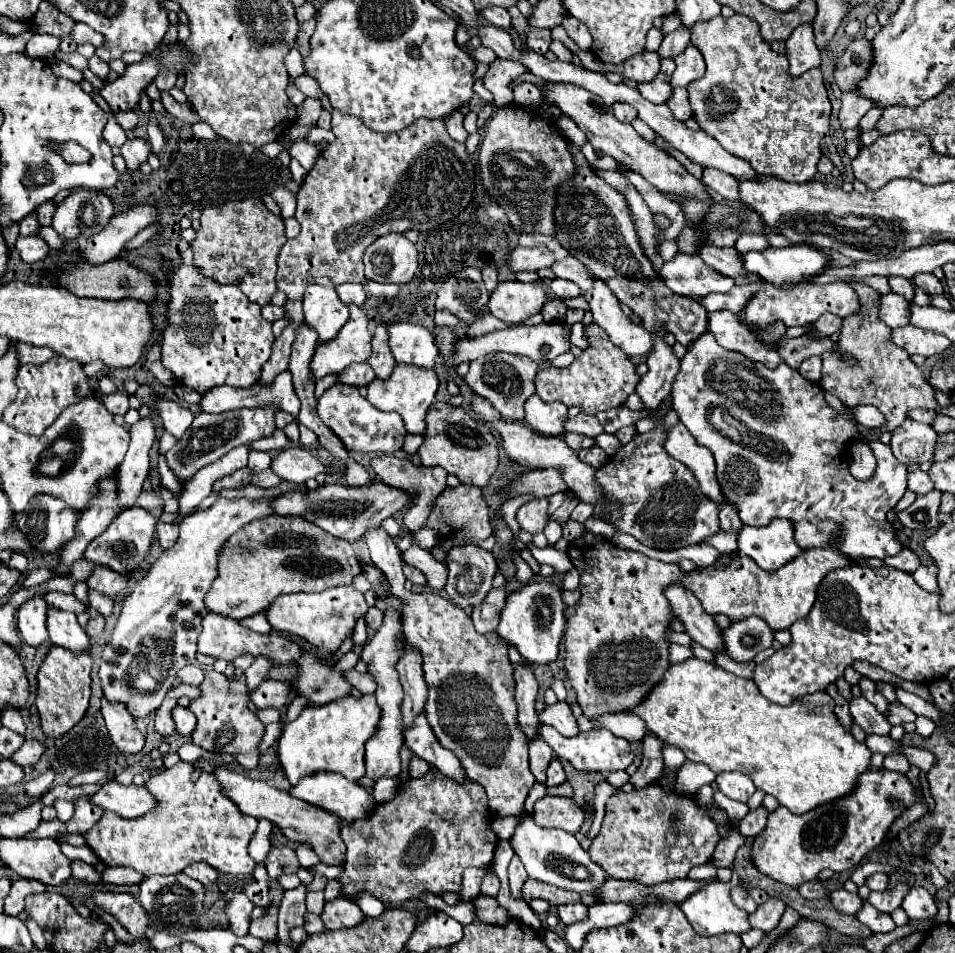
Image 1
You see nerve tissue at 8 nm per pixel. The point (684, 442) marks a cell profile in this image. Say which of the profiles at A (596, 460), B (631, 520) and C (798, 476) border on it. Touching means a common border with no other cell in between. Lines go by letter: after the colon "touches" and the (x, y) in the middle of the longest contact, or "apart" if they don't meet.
A: apart
B: touches (687, 467)
C: touches (712, 456)

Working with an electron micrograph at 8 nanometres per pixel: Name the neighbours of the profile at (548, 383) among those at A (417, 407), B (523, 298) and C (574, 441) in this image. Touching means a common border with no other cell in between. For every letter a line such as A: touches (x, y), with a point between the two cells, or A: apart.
A: apart
B: apart
C: apart

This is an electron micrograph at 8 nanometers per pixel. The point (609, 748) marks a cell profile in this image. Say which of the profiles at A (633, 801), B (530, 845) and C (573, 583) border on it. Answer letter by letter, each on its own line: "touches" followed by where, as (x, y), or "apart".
A: apart
B: apart
C: apart

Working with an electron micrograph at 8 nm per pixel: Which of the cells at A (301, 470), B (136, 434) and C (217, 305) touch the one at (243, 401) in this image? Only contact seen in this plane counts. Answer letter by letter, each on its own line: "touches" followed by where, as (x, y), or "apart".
A: apart
B: apart
C: touches (230, 385)

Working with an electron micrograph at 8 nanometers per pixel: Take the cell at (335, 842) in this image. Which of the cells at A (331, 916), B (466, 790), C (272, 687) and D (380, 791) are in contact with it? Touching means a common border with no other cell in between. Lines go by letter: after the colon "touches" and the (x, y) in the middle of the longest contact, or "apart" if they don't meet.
A: apart
B: touches (344, 844)
C: apart
D: apart

